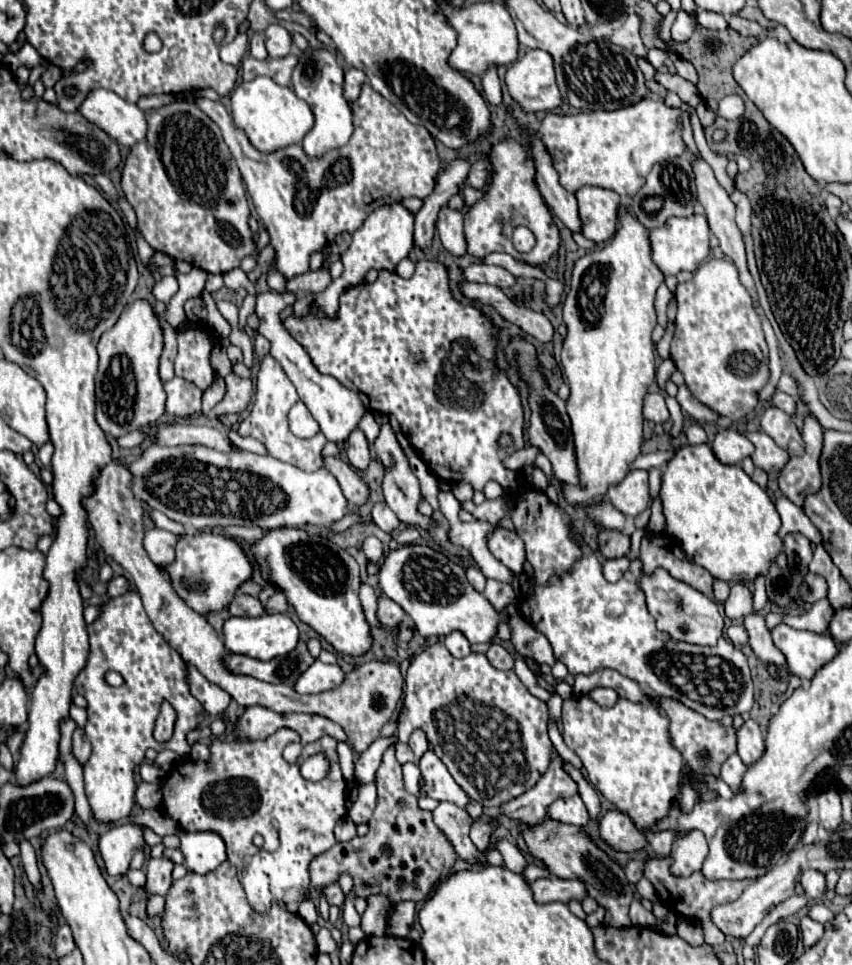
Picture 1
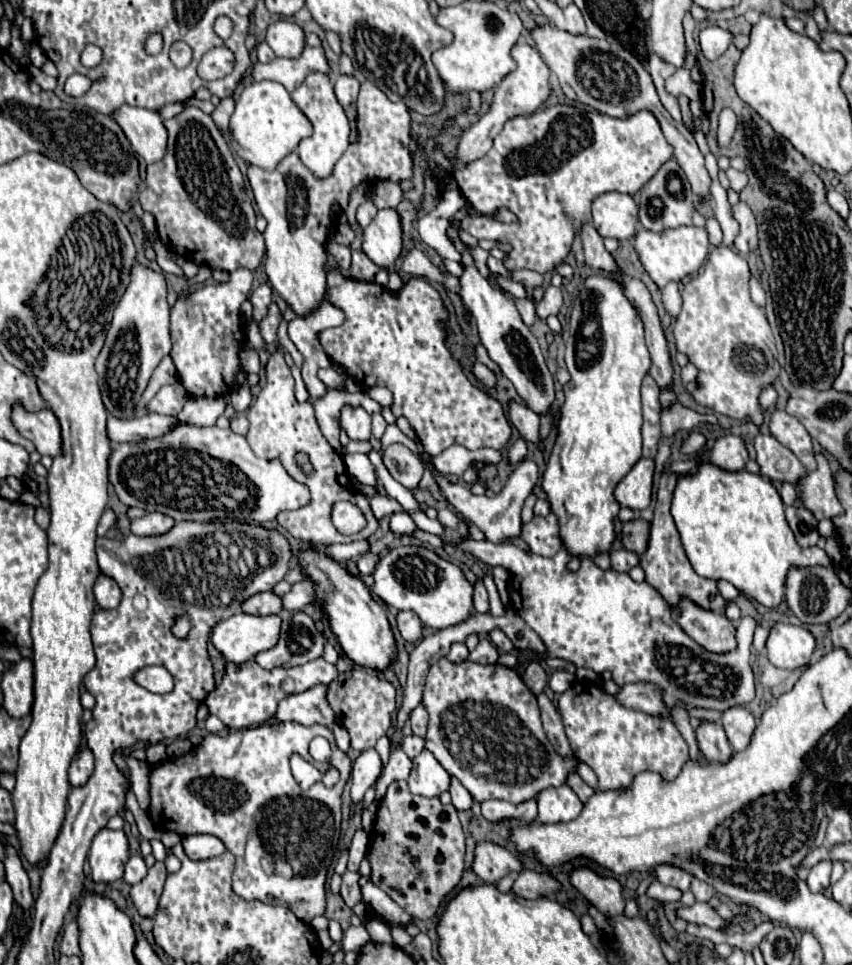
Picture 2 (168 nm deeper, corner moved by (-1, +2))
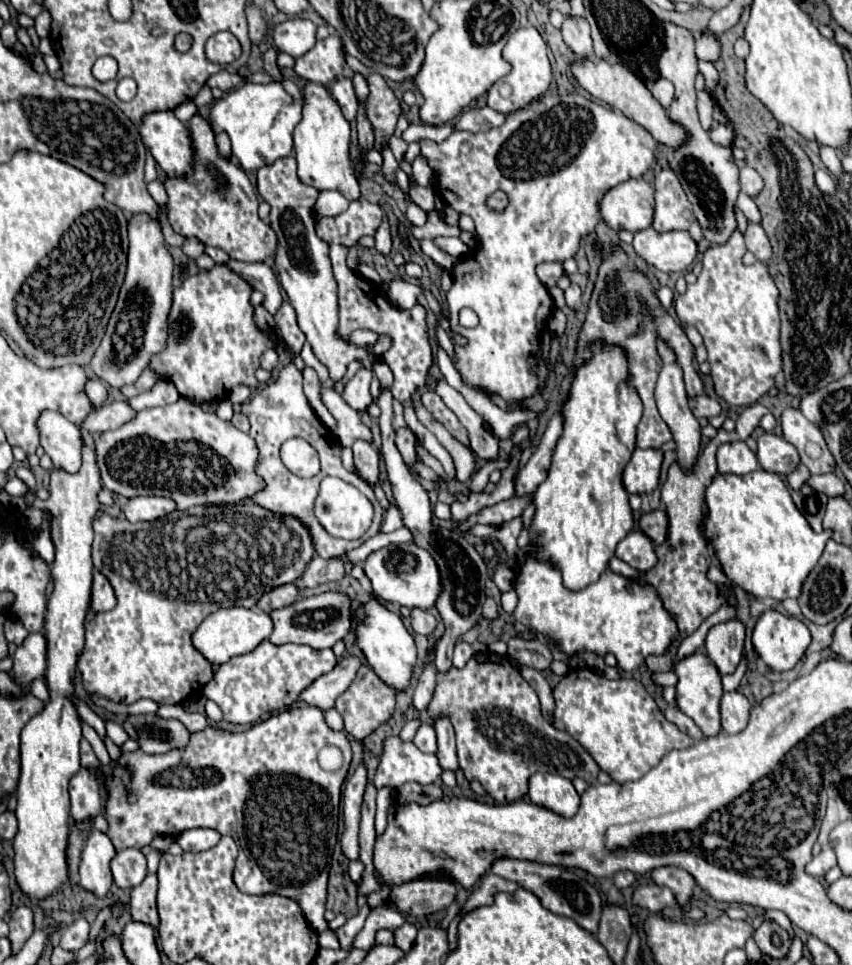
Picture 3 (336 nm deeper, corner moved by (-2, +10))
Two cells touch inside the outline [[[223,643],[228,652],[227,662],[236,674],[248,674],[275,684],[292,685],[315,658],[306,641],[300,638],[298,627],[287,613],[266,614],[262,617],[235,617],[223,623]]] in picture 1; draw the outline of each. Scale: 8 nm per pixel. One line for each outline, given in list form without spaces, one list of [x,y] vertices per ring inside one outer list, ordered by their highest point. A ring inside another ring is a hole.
[[[287,613],[266,614],[255,618],[229,616],[223,623],[222,634],[227,652],[246,655],[260,661],[269,661],[281,654],[290,653],[300,641],[298,627]]]
[[[300,638],[290,653],[281,654],[269,661],[228,652],[227,662],[229,669],[236,674],[248,674],[260,678],[261,681],[293,686],[293,682],[315,662],[315,658],[306,641]]]

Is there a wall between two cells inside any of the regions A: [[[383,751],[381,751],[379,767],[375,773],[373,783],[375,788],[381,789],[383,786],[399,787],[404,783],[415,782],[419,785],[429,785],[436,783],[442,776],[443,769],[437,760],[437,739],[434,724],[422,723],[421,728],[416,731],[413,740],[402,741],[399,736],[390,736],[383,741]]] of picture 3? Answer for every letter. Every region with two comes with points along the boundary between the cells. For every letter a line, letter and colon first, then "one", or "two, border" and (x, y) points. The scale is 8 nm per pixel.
A: two, border (413, 740), (412, 742), (424, 752), (435, 754)

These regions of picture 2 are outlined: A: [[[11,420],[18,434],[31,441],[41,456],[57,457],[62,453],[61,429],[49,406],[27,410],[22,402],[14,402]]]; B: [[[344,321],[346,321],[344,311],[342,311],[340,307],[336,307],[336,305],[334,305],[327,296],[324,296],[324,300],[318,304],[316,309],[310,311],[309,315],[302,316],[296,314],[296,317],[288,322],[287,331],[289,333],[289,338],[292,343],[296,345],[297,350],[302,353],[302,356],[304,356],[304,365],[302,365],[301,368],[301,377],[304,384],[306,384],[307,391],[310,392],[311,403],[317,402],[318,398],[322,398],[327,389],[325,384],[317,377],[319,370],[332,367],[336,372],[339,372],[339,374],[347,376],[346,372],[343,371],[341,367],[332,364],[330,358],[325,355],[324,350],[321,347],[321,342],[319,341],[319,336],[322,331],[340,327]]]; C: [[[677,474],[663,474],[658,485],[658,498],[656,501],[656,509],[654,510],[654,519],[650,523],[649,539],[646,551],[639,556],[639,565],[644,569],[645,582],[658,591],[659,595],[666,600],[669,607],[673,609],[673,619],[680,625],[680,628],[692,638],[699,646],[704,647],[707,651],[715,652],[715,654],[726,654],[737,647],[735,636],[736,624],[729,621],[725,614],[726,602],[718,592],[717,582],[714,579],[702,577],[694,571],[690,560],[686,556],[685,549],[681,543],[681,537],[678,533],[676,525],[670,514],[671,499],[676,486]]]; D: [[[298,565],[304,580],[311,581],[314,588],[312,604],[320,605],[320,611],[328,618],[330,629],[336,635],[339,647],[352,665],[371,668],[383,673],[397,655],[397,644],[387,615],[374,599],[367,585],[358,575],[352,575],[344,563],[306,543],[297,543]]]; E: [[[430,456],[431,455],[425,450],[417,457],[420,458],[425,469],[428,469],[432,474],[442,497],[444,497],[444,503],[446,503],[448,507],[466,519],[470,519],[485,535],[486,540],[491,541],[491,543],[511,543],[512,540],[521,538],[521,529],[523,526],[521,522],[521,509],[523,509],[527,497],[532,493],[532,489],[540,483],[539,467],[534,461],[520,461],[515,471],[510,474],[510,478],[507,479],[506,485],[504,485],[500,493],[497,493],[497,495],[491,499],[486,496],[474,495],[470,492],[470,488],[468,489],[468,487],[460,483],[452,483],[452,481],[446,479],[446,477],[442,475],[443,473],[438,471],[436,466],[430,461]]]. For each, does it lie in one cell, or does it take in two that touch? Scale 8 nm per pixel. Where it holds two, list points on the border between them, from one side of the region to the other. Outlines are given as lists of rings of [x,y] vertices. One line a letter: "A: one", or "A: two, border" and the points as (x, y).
A: one
B: one
C: two, border (675, 613), (677, 603), (683, 597), (693, 600), (706, 609), (723, 613)
D: one
E: one

